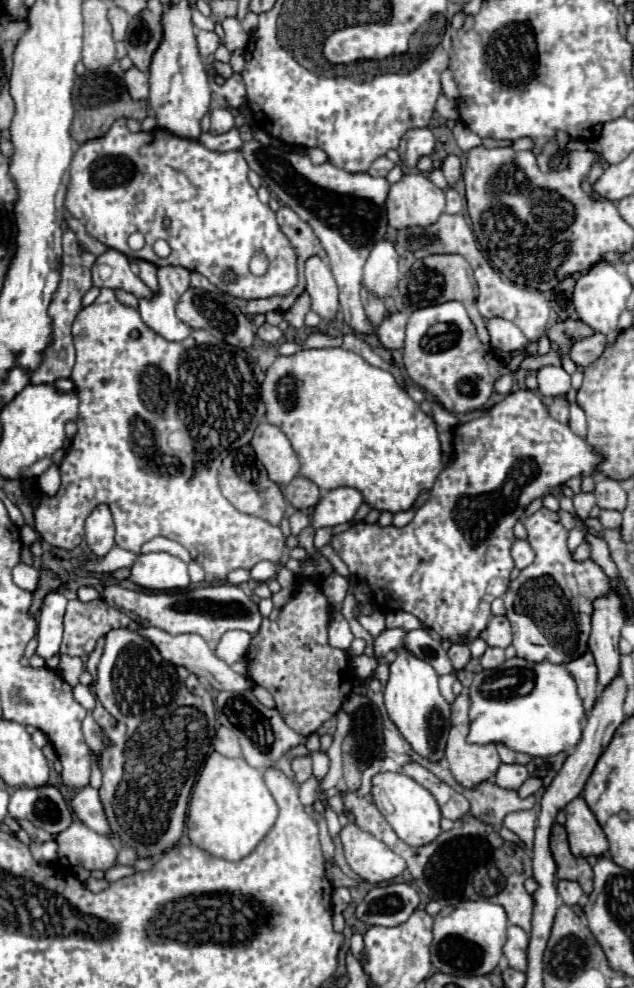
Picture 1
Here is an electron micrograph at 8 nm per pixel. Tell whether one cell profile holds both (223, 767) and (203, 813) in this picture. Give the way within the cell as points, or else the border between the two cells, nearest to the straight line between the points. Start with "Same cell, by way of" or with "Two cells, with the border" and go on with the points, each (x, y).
Same cell, by way of (219, 793)

